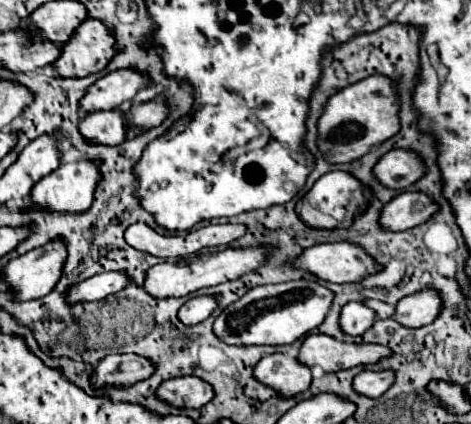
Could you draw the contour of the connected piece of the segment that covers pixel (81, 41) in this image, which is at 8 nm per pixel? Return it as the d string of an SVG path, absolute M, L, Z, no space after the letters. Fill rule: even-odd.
M86 18L80 24L80 28L74 32L72 40L68 44L64 44L62 56L54 62L54 68L56 68L58 76L62 76L62 78L66 78L66 76L88 76L88 74L100 72L116 56L114 44L116 44L116 38L112 36L112 28L108 28L106 24L100 24L100 20Z

